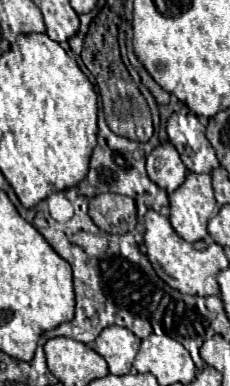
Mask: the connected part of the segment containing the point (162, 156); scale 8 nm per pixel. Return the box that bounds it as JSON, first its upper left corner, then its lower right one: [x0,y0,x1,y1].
[146,142,186,192]

